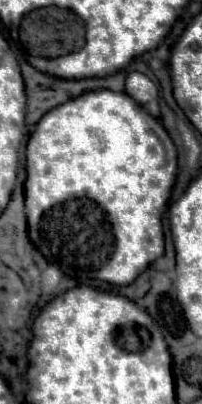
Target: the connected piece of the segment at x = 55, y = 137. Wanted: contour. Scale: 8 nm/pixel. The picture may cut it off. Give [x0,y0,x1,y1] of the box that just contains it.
[25,89,177,285]

